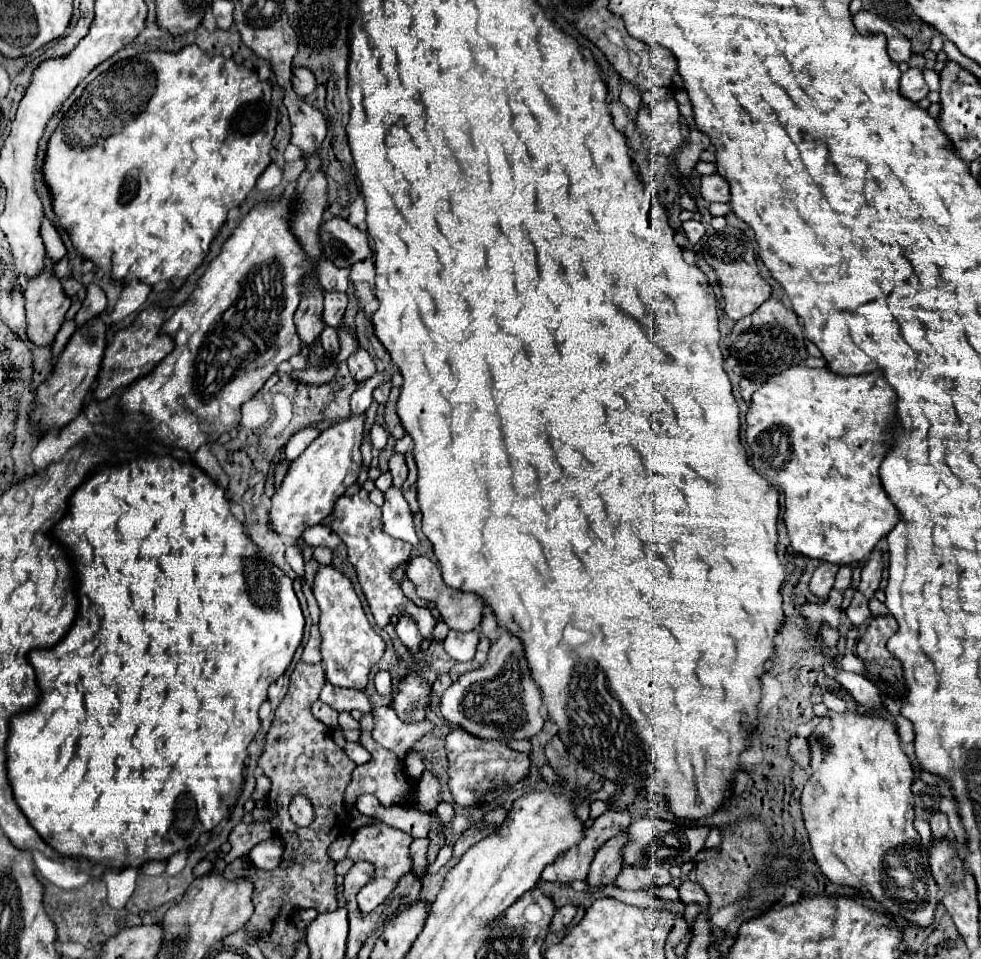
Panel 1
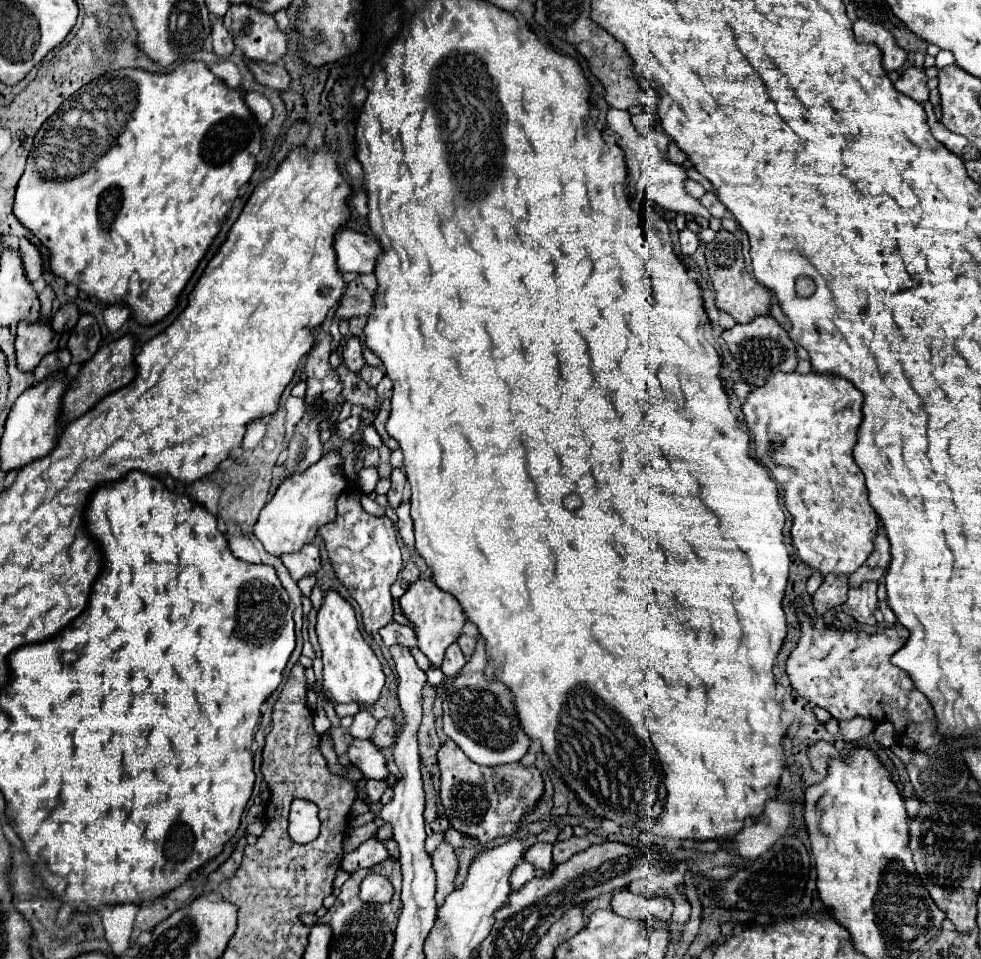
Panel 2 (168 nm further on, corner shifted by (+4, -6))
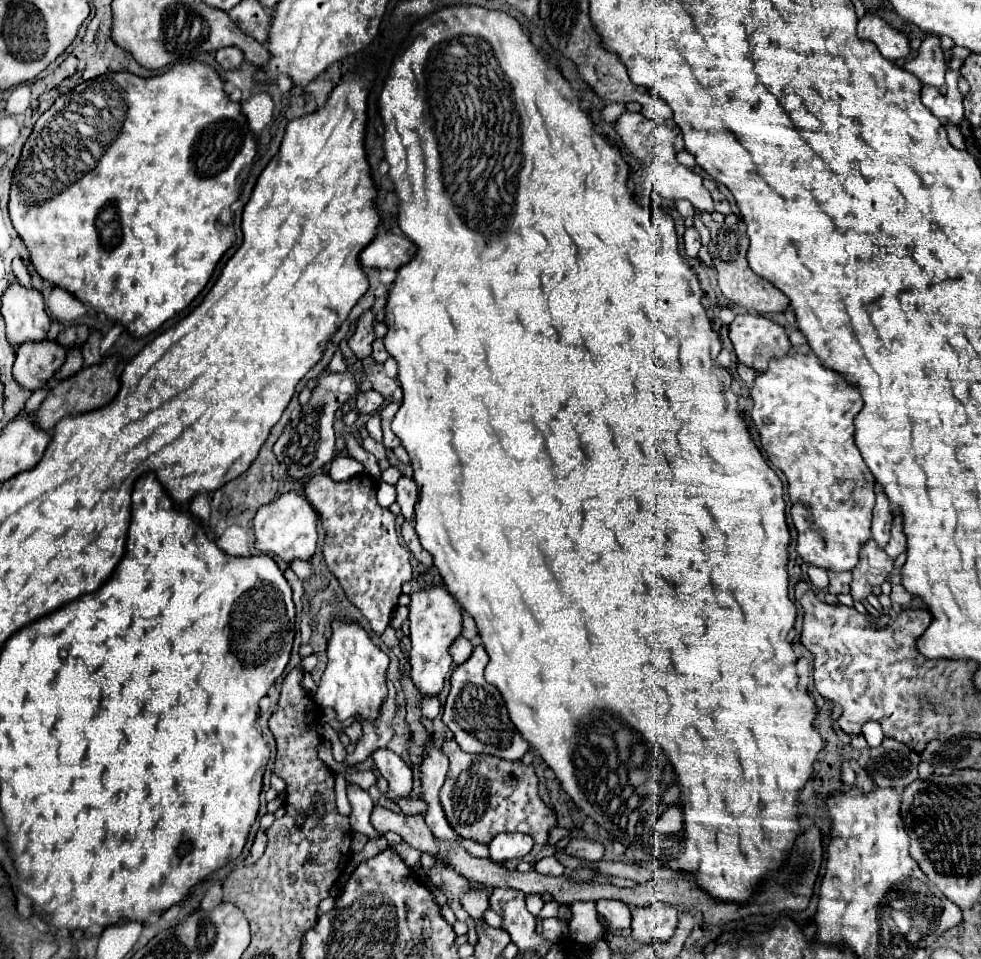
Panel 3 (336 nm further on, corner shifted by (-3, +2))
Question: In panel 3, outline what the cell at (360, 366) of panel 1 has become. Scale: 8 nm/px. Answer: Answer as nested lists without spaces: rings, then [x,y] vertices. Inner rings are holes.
[[[366,311],[358,323],[356,323],[356,331],[354,335],[348,339],[348,347],[356,353],[356,357],[364,359],[372,353],[372,341],[376,339],[374,335],[374,311]]]

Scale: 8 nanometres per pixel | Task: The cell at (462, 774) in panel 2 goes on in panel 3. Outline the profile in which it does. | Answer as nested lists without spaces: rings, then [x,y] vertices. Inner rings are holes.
[[[454,739],[444,741],[442,751],[450,759],[450,769],[440,791],[440,803],[458,837],[488,845],[498,833],[520,831],[530,835],[534,843],[546,845],[548,833],[556,825],[556,815],[540,799],[538,779],[530,765],[524,765],[522,761],[502,761],[490,755],[464,753]],[[506,777],[514,777],[516,785],[510,787]]]

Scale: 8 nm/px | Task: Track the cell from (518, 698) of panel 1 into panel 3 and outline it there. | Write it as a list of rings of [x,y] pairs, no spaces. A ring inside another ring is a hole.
[[[480,645],[472,651],[470,659],[464,665],[458,665],[454,669],[450,679],[452,689],[444,705],[442,721],[454,733],[454,739],[462,751],[472,755],[492,755],[504,761],[520,761],[522,755],[530,749],[530,745],[522,739],[518,729],[512,725],[500,691],[484,679],[486,663],[488,663],[488,655]]]

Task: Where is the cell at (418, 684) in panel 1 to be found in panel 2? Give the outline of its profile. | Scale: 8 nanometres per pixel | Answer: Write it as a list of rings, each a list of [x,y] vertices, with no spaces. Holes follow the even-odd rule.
[[[385,717],[385,719],[379,721],[379,725],[377,725],[377,729],[375,729],[373,743],[375,743],[377,747],[393,745],[397,731],[399,731],[399,725],[393,721],[393,717]]]

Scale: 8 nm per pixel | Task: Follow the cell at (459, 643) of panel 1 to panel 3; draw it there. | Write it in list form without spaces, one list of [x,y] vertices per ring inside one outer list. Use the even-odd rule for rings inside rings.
[[[462,635],[456,637],[454,643],[450,645],[450,655],[452,655],[452,659],[454,659],[454,665],[464,663],[464,661],[470,657],[472,649],[474,649],[474,647],[472,647],[472,643],[470,643],[468,639],[464,639]]]

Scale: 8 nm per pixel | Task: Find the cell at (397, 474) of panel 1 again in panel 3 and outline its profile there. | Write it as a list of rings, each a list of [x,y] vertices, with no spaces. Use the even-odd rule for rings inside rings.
[[[400,477],[396,483],[396,493],[398,493],[398,503],[402,507],[402,517],[412,519],[414,517],[414,505],[418,499],[418,487],[412,477]]]

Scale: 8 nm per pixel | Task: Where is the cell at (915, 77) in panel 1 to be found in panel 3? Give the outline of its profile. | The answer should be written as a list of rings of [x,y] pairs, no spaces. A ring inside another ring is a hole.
[[[928,35],[918,49],[918,57],[908,61],[904,69],[916,75],[924,85],[942,87],[946,75],[946,63],[944,63],[944,51],[940,47],[940,37]]]

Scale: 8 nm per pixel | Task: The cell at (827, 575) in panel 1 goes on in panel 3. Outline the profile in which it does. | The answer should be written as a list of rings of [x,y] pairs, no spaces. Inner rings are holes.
[[[810,567],[808,569],[808,577],[810,577],[810,581],[812,581],[814,587],[818,587],[818,589],[826,589],[828,587],[828,573],[824,569]]]

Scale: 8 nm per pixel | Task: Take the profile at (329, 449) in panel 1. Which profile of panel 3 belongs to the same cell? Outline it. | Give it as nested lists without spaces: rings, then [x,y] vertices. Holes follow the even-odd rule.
[[[296,491],[284,493],[278,499],[274,499],[272,503],[264,505],[258,509],[256,517],[254,517],[254,547],[260,553],[272,553],[278,555],[282,561],[292,563],[296,559],[310,559],[316,551],[316,541],[318,541],[318,533],[316,533],[316,525],[318,525],[318,513],[314,511],[314,507]]]

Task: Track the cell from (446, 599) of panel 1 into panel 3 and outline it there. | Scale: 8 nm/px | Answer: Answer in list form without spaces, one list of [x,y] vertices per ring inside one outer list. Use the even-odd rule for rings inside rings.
[[[432,587],[412,593],[410,603],[410,677],[422,697],[436,697],[444,687],[444,679],[452,669],[448,647],[462,631],[462,609],[444,587]]]

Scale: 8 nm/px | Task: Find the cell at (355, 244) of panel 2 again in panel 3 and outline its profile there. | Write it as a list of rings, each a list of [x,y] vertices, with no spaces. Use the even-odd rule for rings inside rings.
[[[378,233],[360,253],[360,263],[374,269],[400,269],[416,255],[416,245],[406,235]]]

